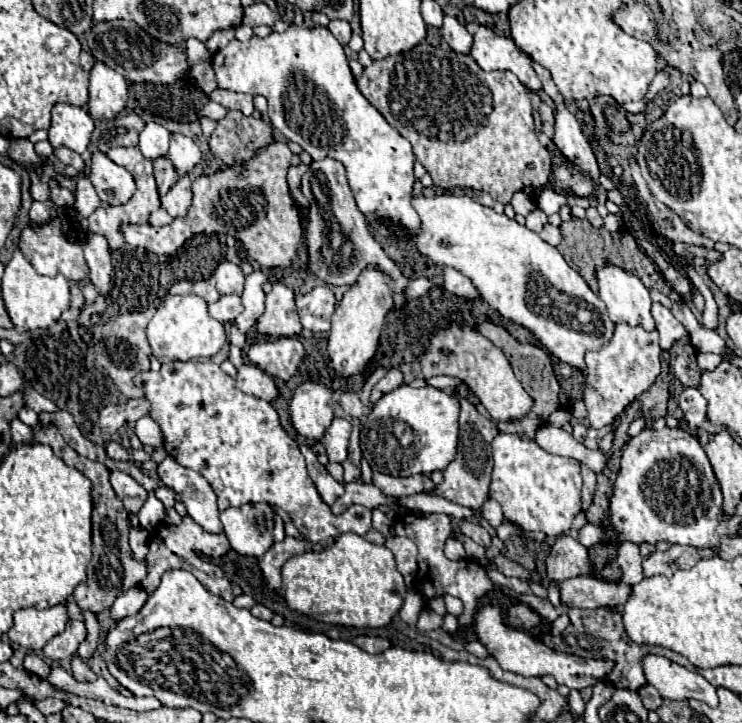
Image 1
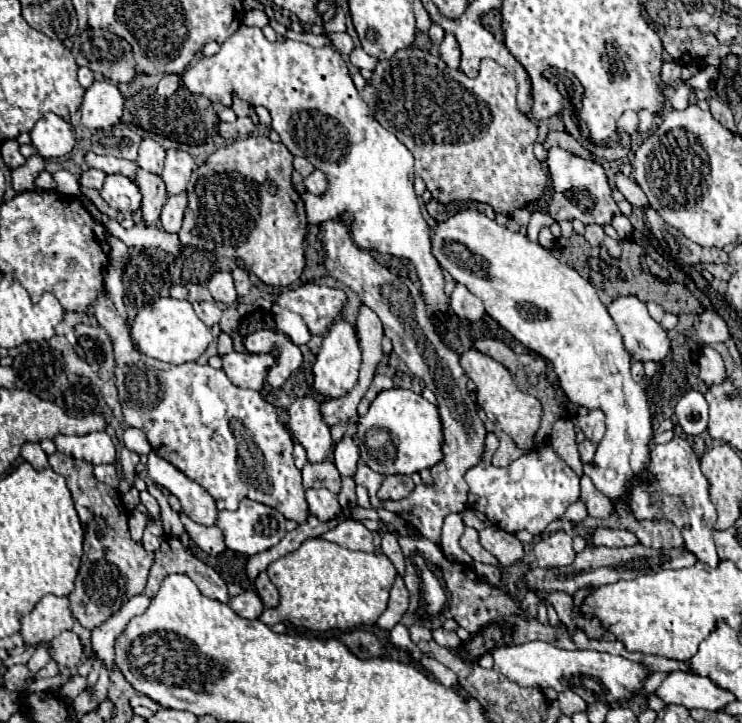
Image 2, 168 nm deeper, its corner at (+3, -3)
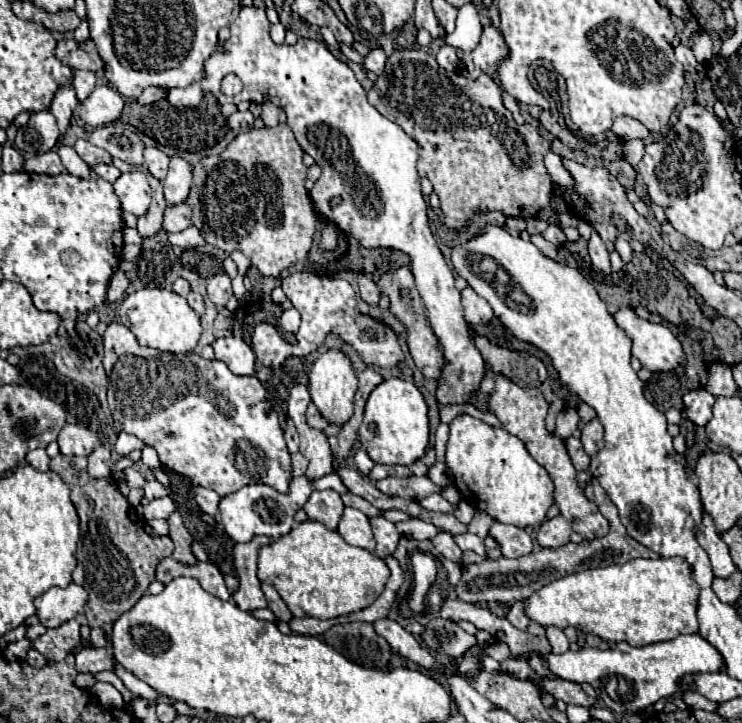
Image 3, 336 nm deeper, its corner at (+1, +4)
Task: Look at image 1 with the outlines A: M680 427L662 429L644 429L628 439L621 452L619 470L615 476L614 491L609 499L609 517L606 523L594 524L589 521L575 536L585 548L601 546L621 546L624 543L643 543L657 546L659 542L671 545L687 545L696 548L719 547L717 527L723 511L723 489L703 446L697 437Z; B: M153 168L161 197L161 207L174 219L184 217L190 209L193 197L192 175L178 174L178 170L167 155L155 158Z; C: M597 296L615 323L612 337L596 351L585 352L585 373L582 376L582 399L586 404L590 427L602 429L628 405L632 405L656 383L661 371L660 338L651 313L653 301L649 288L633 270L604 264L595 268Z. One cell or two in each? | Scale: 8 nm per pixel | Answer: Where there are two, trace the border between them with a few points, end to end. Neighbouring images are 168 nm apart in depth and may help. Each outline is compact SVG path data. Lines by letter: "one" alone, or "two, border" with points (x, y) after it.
A: one
B: two, border (181, 175), (171, 186), (160, 196)
C: two, border (615, 323), (640, 324), (644, 328), (654, 329)

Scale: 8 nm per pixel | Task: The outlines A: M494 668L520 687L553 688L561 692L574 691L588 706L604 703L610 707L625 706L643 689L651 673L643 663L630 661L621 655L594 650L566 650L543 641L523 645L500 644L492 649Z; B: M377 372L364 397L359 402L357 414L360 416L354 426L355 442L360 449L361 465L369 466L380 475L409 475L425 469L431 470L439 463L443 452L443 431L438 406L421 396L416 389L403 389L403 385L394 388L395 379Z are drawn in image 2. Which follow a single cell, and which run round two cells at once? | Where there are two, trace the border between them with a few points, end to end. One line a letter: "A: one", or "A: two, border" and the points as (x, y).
A: one
B: two, border (393, 388), (383, 390), (360, 416)

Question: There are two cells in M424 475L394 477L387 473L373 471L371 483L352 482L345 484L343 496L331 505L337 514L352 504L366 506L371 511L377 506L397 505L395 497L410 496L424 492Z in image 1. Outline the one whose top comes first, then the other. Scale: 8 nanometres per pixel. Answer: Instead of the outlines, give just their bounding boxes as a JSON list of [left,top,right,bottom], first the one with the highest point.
[[371,471,424,497],[331,482,397,514]]

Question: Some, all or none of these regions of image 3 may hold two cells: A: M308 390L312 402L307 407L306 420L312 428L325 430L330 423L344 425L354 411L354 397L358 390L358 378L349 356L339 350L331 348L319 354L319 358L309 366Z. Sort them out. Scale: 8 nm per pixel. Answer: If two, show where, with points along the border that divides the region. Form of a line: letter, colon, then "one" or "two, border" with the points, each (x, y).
A: two, border (312, 400), (320, 412), (329, 423)

